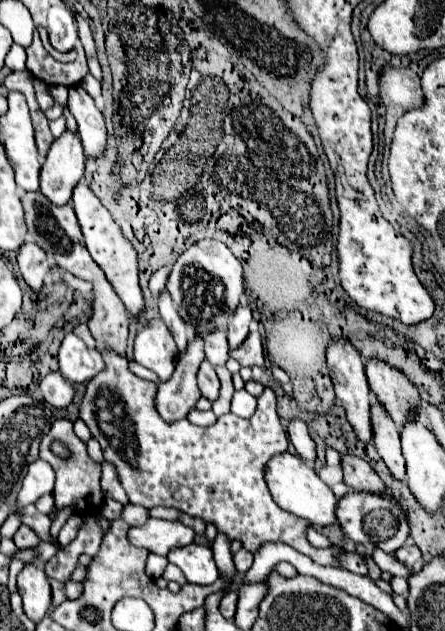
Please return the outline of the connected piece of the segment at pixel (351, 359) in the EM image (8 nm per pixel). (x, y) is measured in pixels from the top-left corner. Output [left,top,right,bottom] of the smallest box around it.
[327,340,373,444]

